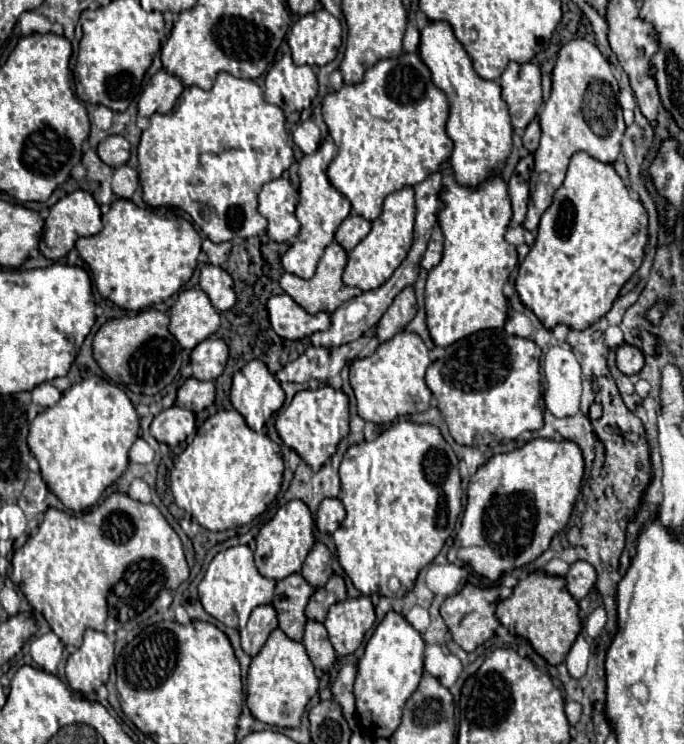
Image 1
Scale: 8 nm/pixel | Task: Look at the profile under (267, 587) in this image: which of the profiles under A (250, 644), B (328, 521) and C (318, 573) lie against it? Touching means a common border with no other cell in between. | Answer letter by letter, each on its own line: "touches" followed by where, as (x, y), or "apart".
A: touches (251, 611)
B: apart
C: apart

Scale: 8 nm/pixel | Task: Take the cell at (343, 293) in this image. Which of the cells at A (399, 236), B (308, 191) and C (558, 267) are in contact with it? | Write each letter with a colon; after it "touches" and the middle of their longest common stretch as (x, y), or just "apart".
A: touches (343, 273)
B: touches (316, 266)
C: apart

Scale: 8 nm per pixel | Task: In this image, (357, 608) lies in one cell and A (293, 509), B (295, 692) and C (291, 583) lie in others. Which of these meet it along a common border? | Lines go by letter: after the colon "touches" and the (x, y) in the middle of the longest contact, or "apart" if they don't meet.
A: apart
B: apart
C: apart

